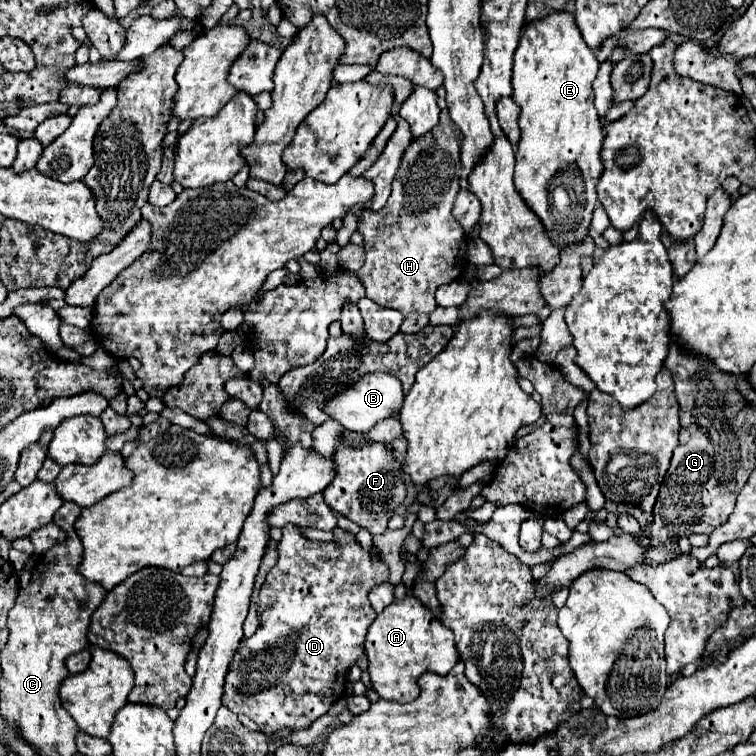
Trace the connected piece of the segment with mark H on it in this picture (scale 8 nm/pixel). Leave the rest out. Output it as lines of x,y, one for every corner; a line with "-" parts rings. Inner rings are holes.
442,110
438,126
418,140
412,140
412,144
406,148
386,206
380,212
362,212
358,218
358,232
362,234
366,248
366,262
358,270
358,278
366,286
366,296
384,308
394,308
402,314
430,314
436,308
436,288
458,280
468,264
466,234
452,216
454,198
460,190
460,142
462,132
458,132
458,126
450,120
448,110

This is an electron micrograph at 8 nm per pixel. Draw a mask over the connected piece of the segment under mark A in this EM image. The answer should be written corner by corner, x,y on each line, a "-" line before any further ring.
414,596
392,602
388,608
384,608
382,614
376,616
368,628
364,648
368,656
368,674
372,688
380,694
380,698
394,702
410,702
418,698
420,688
416,680
424,672
446,676
458,662
452,632
440,620
436,620
434,614
424,608
422,602

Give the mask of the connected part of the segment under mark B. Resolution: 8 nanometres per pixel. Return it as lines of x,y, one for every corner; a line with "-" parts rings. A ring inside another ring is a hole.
374,372
374,374
366,374
362,376
356,384
352,384
348,390
336,394
334,398
330,398
324,406
324,412
340,422
346,430
356,430
356,432
362,432
366,434
374,422
378,420
384,420
384,418
390,418
390,414
394,410
400,410
404,402
404,392
402,392
402,384
398,378
394,376
388,376
388,374
382,374
382,372

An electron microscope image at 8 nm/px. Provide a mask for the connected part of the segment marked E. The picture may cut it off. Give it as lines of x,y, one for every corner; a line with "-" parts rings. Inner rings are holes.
554,12
552,16
546,16
546,20
526,24
522,30
522,40
518,44
518,50
514,54
514,76
512,76
514,94
512,98
522,108
518,116
518,126
520,126
522,136
520,136
518,150
516,150
514,184
520,196
526,200
526,204
530,204
530,210
534,210
534,214
544,224
548,238
560,250
588,236
592,212
598,202
596,184
598,184
598,178
602,176
600,148
604,140
604,132
602,132
598,112
594,108
594,92
592,92
592,82
596,78
598,68
600,64
594,52
582,40
582,34
578,32
578,26
574,24
574,16
568,12
-
556,188
566,190
568,206
554,204

